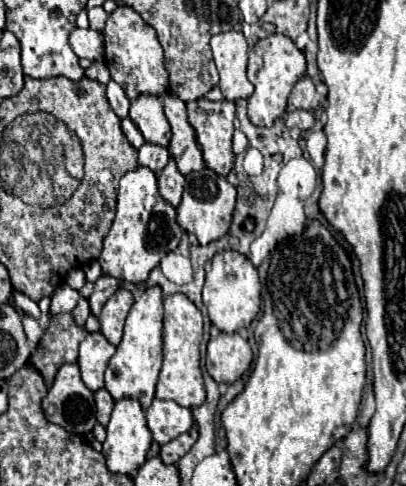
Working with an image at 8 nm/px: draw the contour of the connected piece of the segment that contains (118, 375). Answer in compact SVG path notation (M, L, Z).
M148 288L136 298L128 312L122 342L116 354L108 362L106 370L106 390L114 400L134 398L146 410L154 400L154 390L158 382L158 372L162 366L162 292L160 288Z

